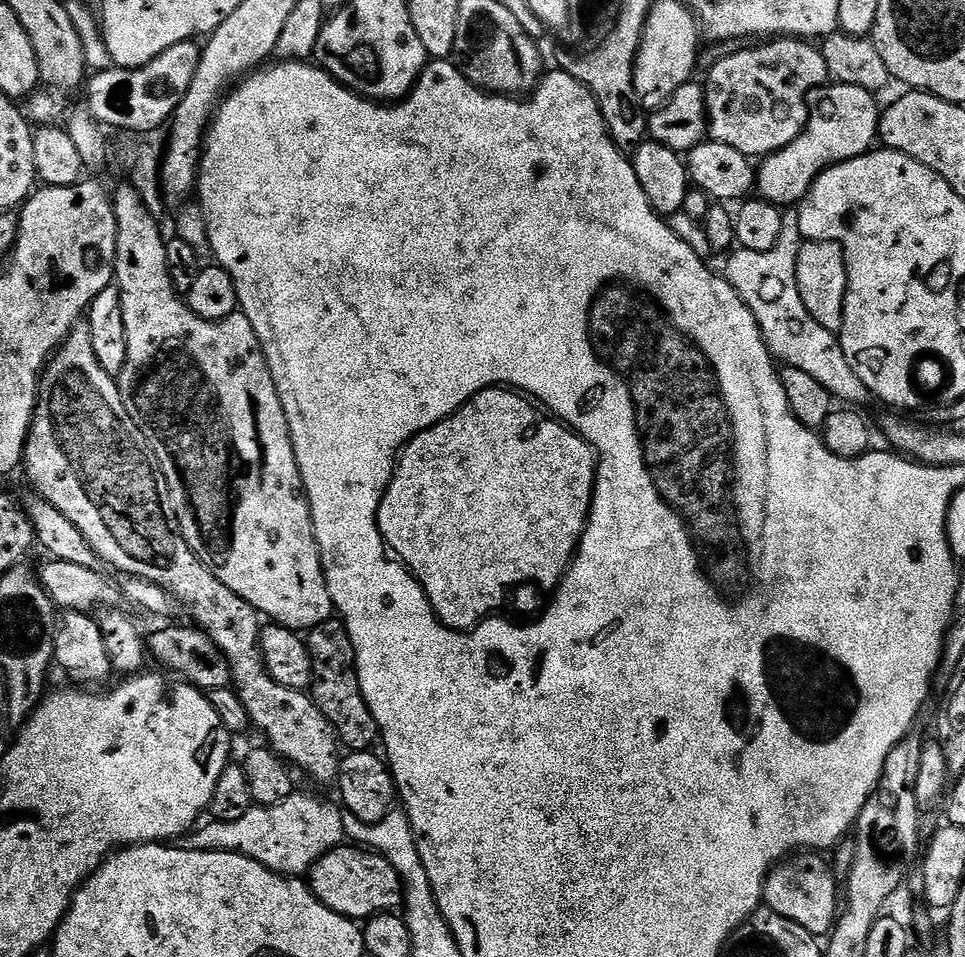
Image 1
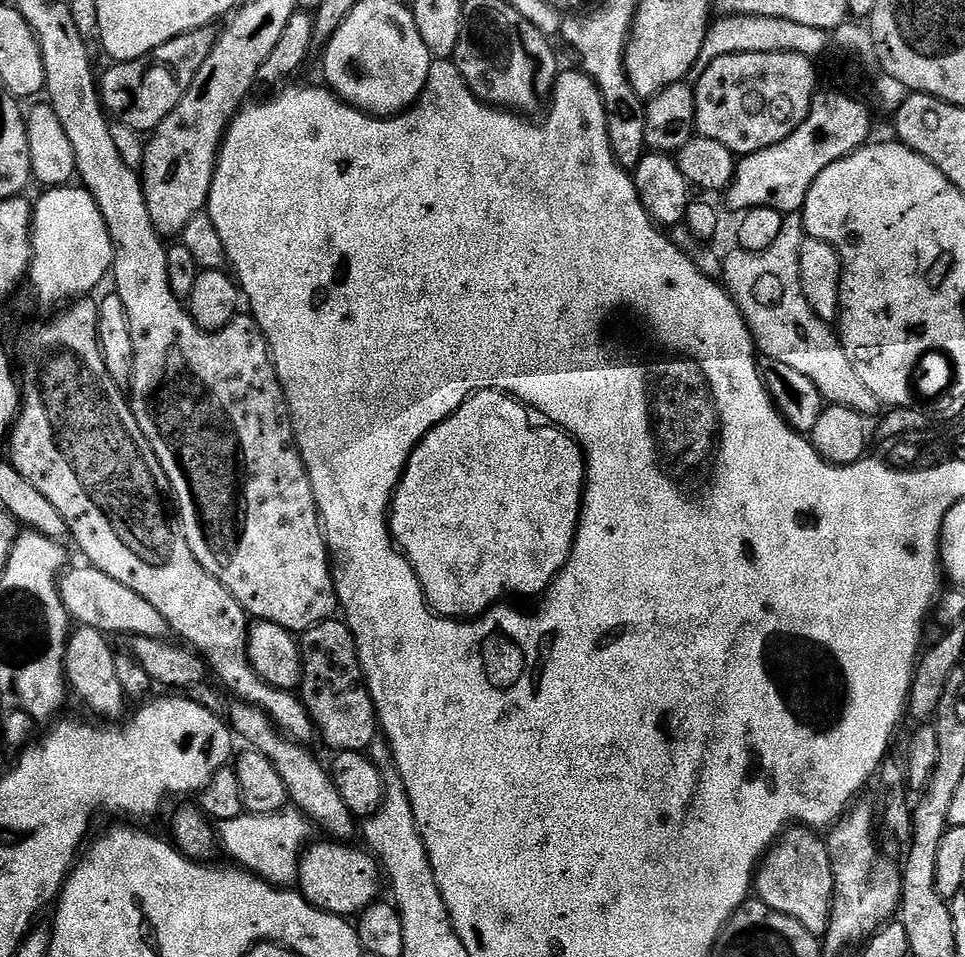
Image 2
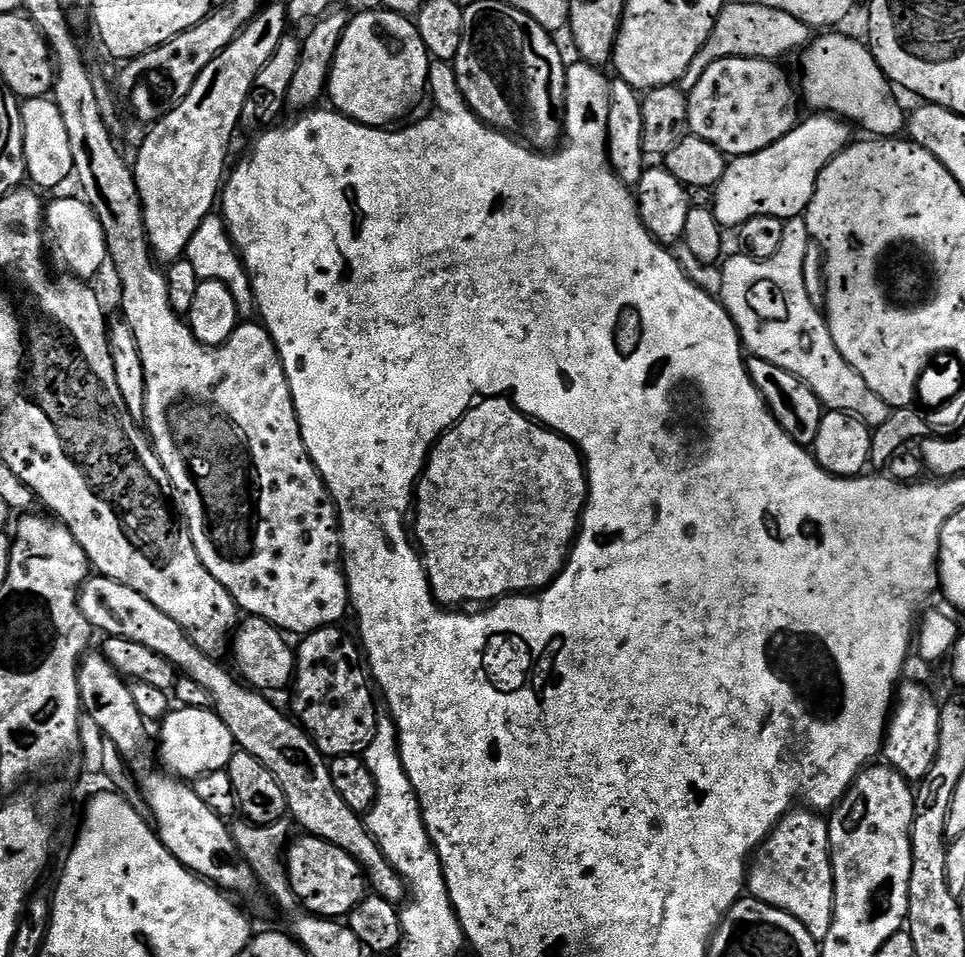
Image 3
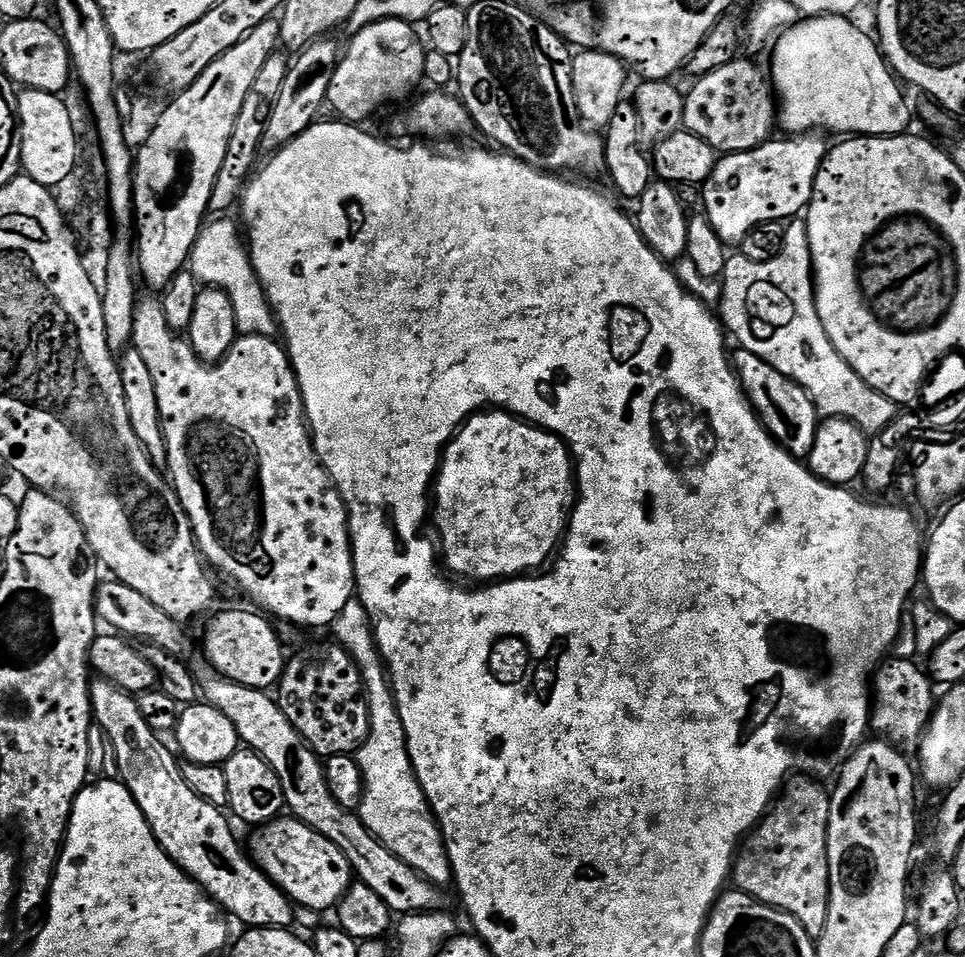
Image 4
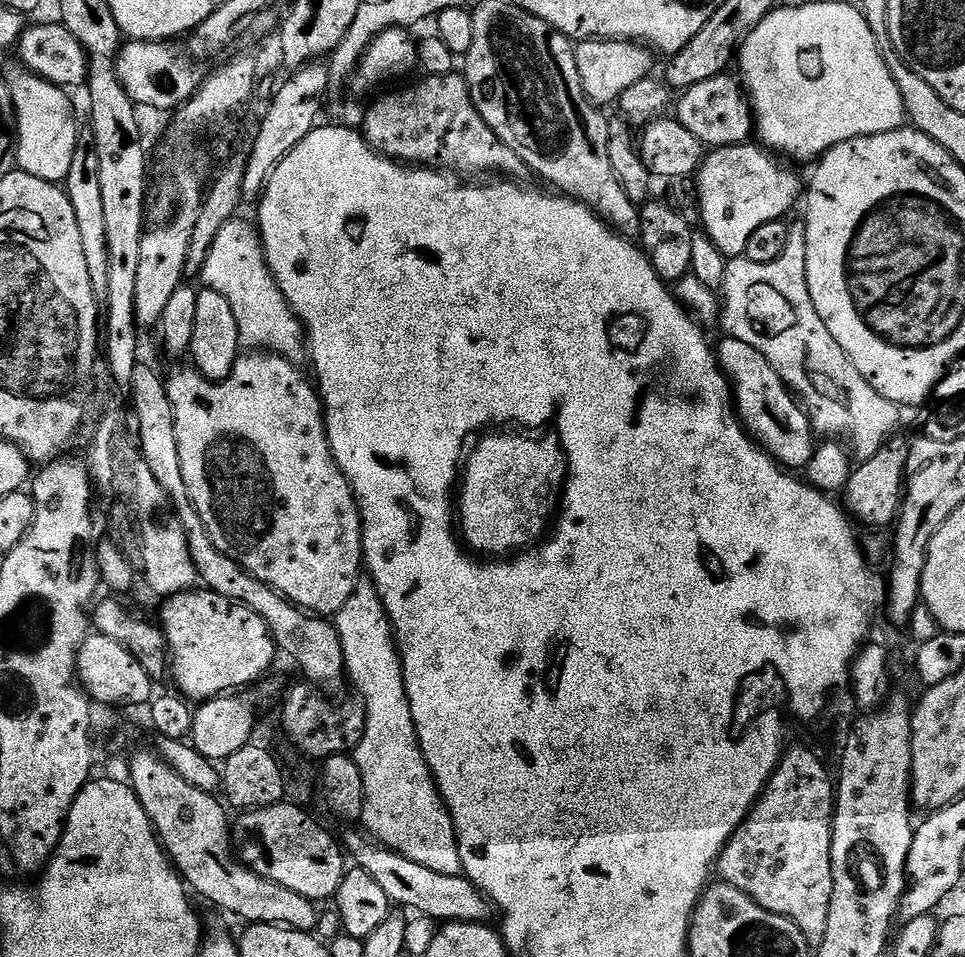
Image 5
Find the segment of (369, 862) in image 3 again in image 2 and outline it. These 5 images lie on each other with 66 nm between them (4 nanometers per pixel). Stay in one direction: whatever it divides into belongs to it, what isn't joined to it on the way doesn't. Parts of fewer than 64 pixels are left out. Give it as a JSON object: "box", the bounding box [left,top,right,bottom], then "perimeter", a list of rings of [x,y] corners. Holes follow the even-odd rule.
{"box":[58,566,357,842],"perimeter":[[[91,566],[83,567],[69,567],[58,581],[62,602],[69,617],[77,625],[97,628],[105,634],[121,632],[125,638],[134,636],[164,638],[169,635],[168,623],[158,614],[158,610],[154,610],[154,606],[150,606],[150,602],[146,602],[146,598],[134,594],[130,586],[122,586],[122,582],[114,582],[114,578],[110,578],[110,574],[102,574],[102,570]],[[233,703],[229,707],[227,719],[230,721],[231,731],[239,739],[241,736],[251,751],[266,754],[266,758],[274,762],[274,770],[278,770],[278,774],[282,774],[282,782],[286,782],[289,801],[300,809],[317,829],[325,828],[332,835],[329,837],[336,842],[348,842],[355,832],[357,835],[357,821],[346,806],[346,802],[342,802],[342,794],[338,794],[338,786],[334,786],[331,771],[316,761],[311,747],[289,740],[276,727],[276,723],[261,708],[255,708],[253,704]]]}

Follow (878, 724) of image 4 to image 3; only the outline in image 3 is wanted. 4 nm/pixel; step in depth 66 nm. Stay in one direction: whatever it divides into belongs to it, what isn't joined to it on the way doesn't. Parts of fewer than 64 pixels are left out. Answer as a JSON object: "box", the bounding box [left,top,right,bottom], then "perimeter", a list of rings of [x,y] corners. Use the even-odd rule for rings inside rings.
{"box":[882,679,940,782],"perimeter":[[[905,679],[896,689],[896,698],[888,730],[882,745],[882,756],[891,767],[898,769],[909,782],[919,782],[926,778],[930,766],[934,766],[938,754],[940,737],[940,710],[934,697],[924,684]]]}

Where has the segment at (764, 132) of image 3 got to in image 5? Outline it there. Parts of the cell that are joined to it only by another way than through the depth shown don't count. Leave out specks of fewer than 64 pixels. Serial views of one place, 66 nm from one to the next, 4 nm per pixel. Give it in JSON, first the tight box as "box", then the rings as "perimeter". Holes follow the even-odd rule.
{"box":[674,74,754,149],"perimeter":[[[725,74],[706,78],[706,82],[698,82],[698,86],[683,89],[679,93],[680,105],[676,112],[674,108],[675,119],[709,149],[745,143],[754,132],[752,105],[746,99],[741,81],[736,78],[731,80],[730,77],[731,75]]]}

